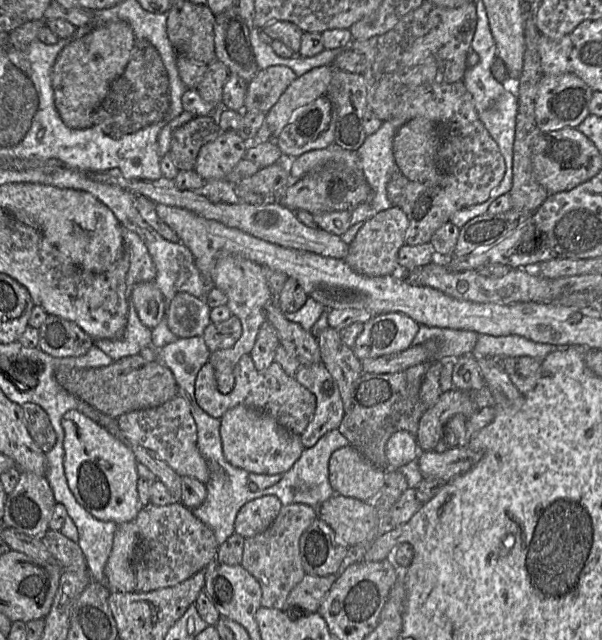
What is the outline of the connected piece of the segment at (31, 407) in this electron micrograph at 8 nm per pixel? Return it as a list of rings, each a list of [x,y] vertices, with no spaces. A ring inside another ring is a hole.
[[[25,403],[21,406],[30,436],[40,449],[47,453],[54,447],[57,439],[47,413],[34,403]]]

